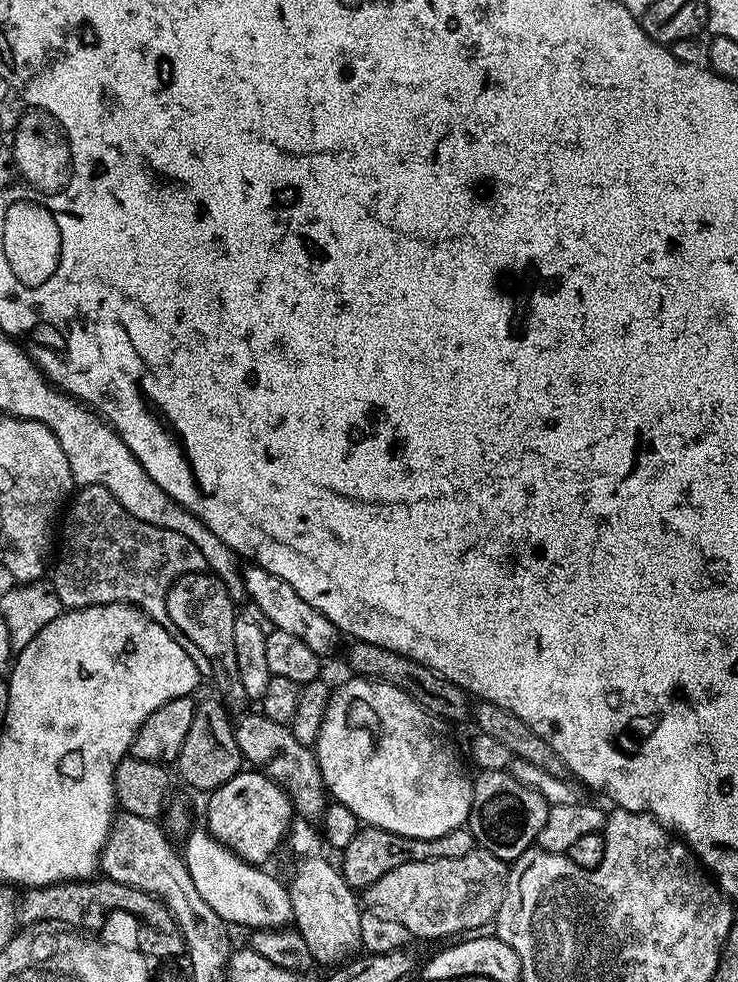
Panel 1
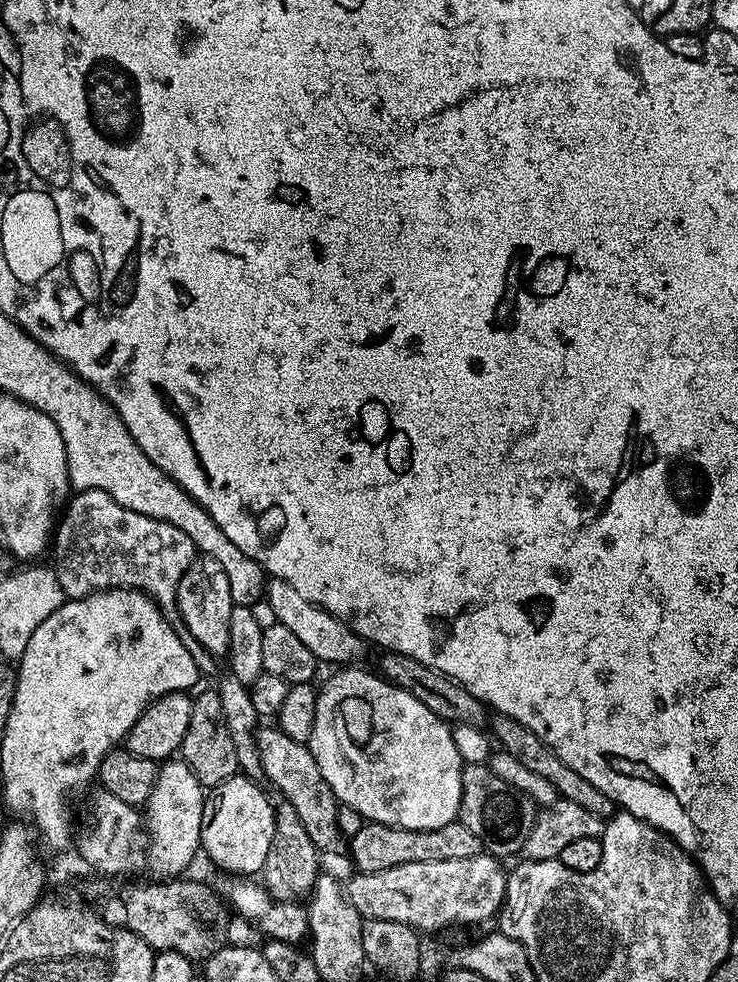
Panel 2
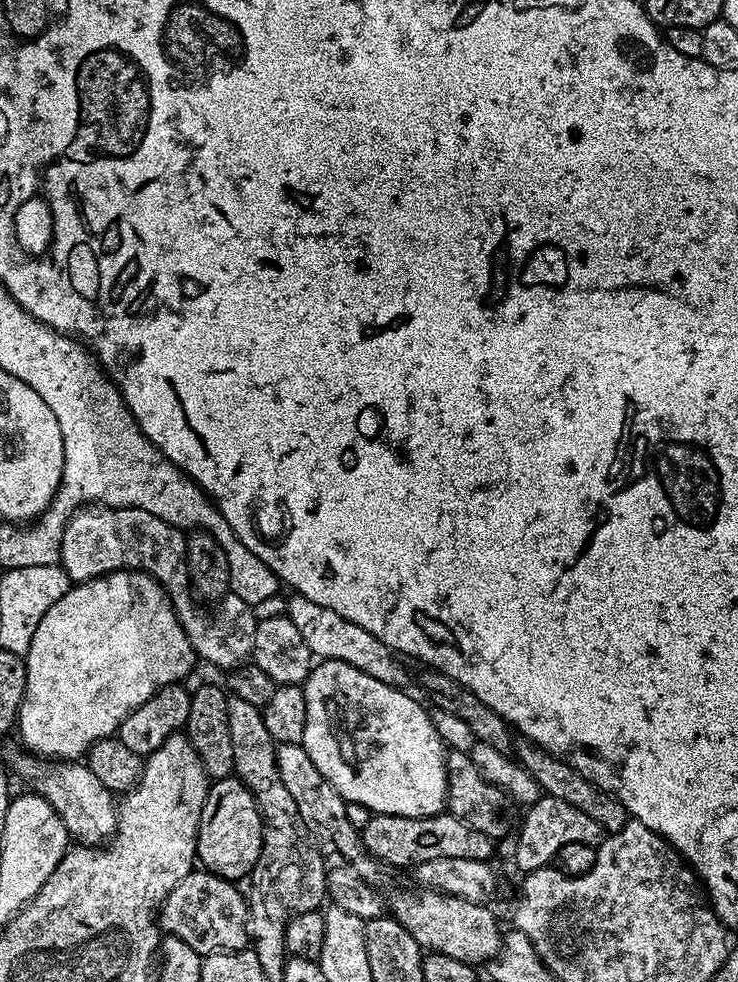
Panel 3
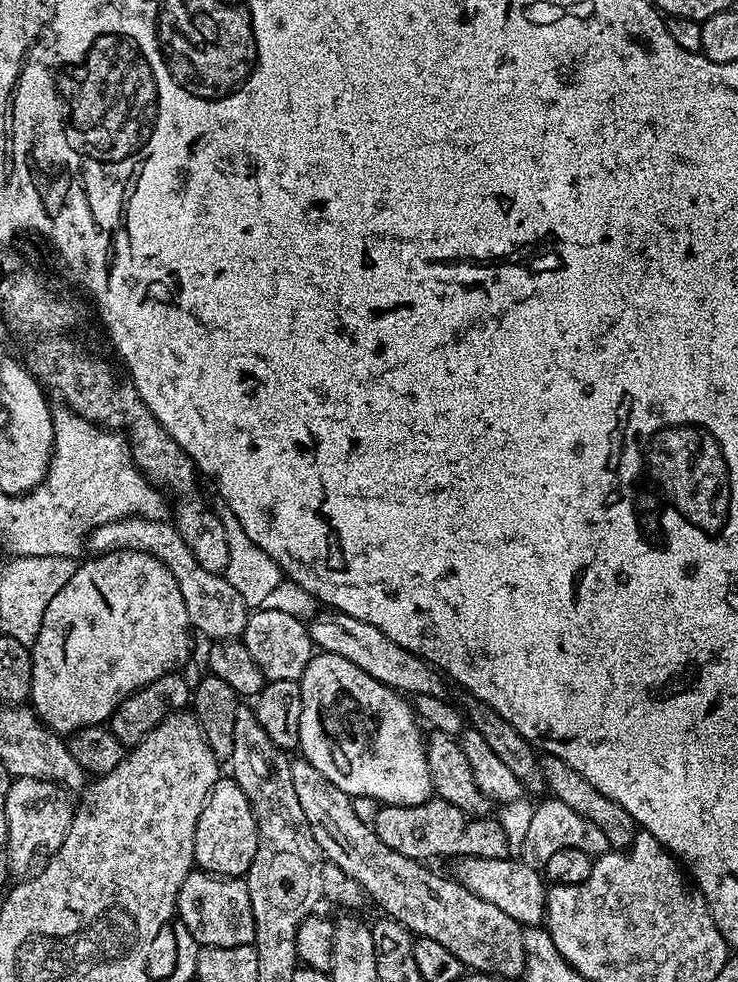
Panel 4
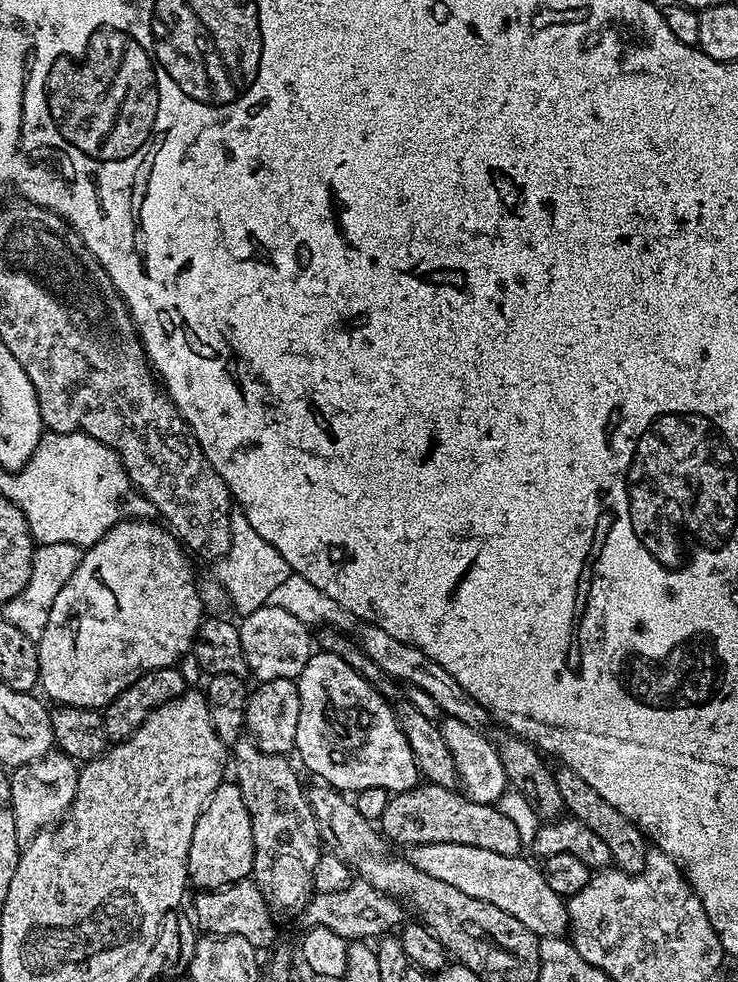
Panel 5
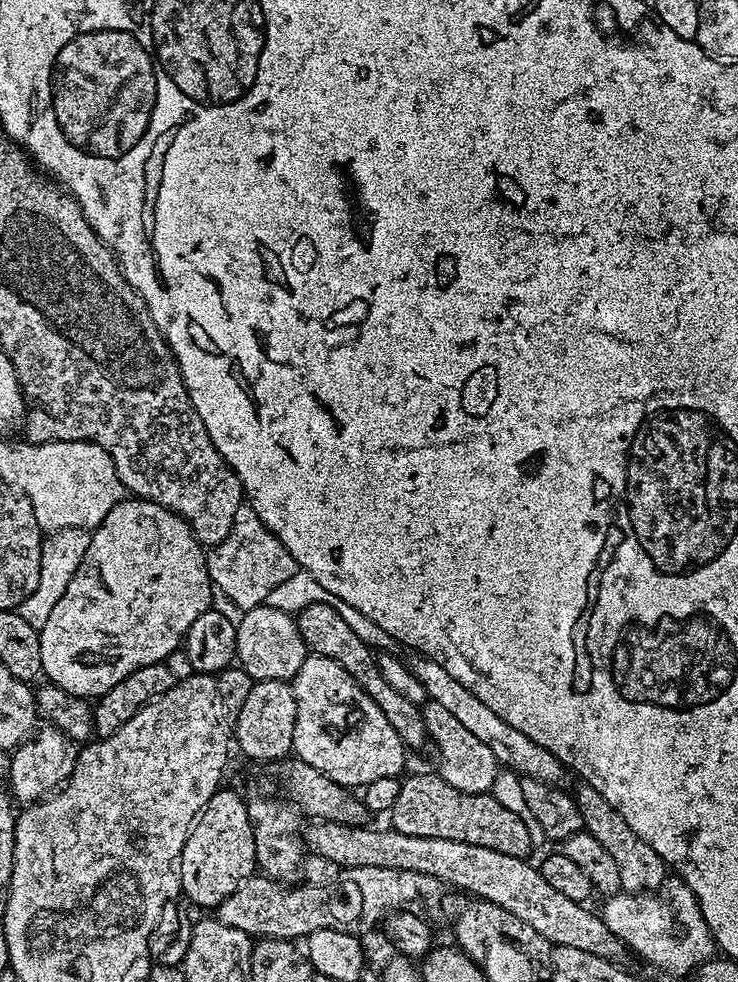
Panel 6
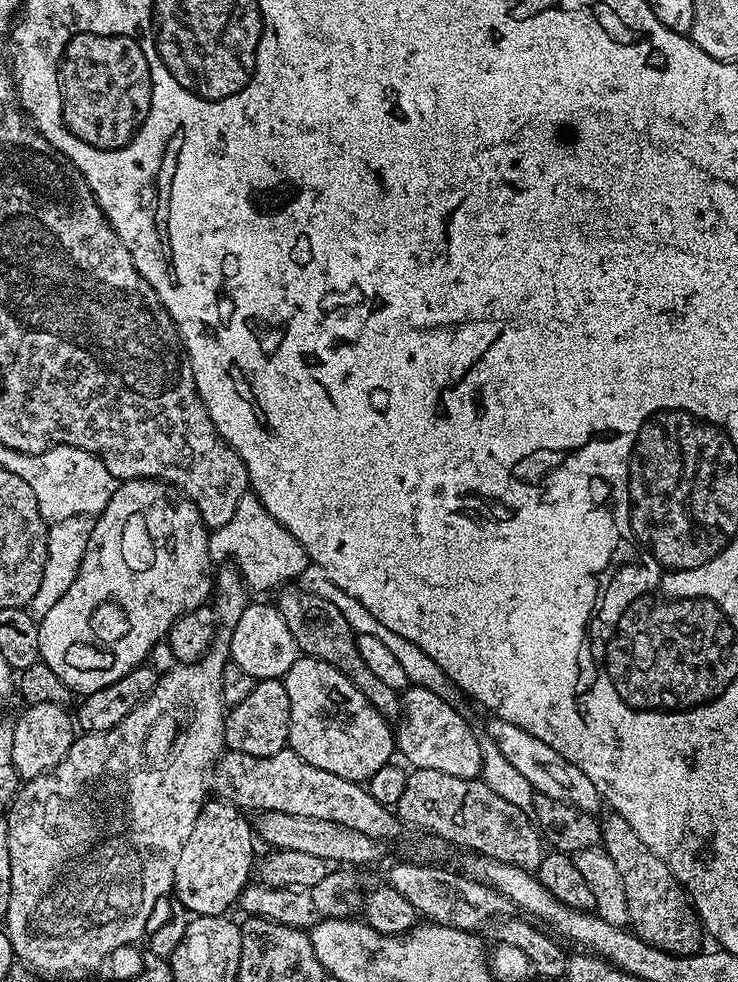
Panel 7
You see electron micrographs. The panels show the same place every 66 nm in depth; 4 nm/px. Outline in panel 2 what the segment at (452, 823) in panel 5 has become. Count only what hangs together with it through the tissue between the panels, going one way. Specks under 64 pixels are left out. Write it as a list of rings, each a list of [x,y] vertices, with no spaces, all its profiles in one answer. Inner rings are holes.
[[[366,822],[358,834],[350,838],[352,860],[362,872],[377,872],[390,866],[398,866],[396,860],[404,863],[420,862],[420,856],[447,856],[448,859],[472,858],[485,851],[485,846],[471,830],[462,823],[438,826],[438,830],[406,830],[391,828],[385,824]]]

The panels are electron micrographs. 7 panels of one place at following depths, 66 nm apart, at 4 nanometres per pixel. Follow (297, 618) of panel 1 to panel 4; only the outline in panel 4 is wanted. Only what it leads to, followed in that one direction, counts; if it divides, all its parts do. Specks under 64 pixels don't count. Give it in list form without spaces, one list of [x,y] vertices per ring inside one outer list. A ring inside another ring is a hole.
[[[320,610],[311,617],[308,632],[312,636],[313,645],[320,652],[338,654],[342,658],[354,662],[354,666],[358,666],[358,670],[366,670],[366,674],[370,674],[370,678],[382,682],[388,688],[393,688],[395,692],[408,696],[443,697],[445,695],[445,679],[433,665],[421,659],[415,652],[398,646],[398,642],[390,642],[390,638],[386,638],[386,634],[382,634],[382,630],[378,630],[378,626],[370,626],[370,622],[350,618],[350,614],[345,612]]]

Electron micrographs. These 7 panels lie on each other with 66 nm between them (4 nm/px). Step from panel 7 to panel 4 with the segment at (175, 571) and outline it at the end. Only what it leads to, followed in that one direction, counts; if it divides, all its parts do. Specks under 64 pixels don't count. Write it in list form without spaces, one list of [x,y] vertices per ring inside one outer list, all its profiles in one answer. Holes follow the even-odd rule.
[[[121,548],[119,552],[105,552],[93,555],[92,560],[85,564],[81,563],[66,586],[59,590],[58,594],[51,598],[46,607],[44,621],[38,631],[37,640],[31,644],[32,649],[32,695],[30,707],[39,716],[40,721],[51,728],[57,734],[71,734],[80,728],[94,728],[111,721],[114,710],[123,700],[133,696],[140,688],[145,688],[156,678],[162,678],[167,672],[177,671],[188,660],[192,652],[193,629],[188,622],[188,611],[186,610],[186,598],[182,598],[182,590],[170,574],[170,570],[158,558],[134,548]]]

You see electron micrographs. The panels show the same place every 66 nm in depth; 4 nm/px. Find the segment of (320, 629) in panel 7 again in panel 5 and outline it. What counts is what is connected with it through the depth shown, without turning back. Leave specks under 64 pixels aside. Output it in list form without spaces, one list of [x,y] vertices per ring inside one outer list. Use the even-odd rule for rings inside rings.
[[[324,630],[321,636],[318,636],[318,644],[325,652],[332,652],[341,658],[353,668],[359,676],[365,676],[374,687],[381,692],[385,700],[395,702],[394,711],[398,726],[406,734],[406,740],[410,742],[410,750],[414,754],[416,764],[420,767],[421,777],[427,783],[446,786],[447,788],[456,788],[458,777],[456,767],[454,766],[454,754],[450,754],[450,746],[446,746],[446,738],[442,738],[442,730],[439,723],[430,718],[426,718],[414,706],[413,702],[405,699],[405,689],[390,676],[385,676],[384,671],[375,664],[375,662],[363,652],[355,643],[347,640],[347,635],[341,634],[336,630]],[[340,635],[340,636],[339,636]],[[396,700],[399,700],[398,702]]]

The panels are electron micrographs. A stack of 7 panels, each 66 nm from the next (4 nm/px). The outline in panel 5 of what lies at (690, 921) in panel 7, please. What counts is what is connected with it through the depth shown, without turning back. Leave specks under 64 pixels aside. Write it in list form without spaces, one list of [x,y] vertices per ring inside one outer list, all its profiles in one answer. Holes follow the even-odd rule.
[[[557,767],[554,775],[558,794],[562,794],[567,815],[573,820],[590,826],[590,830],[594,830],[594,834],[598,834],[598,838],[606,842],[612,855],[612,864],[619,871],[630,873],[642,871],[650,848],[638,825],[630,818],[626,818],[622,810],[614,810],[614,806],[610,806],[610,802],[606,802],[606,798],[602,798],[602,794],[598,794],[598,790],[594,790],[594,786],[590,786],[590,782],[586,782],[586,778],[579,776],[572,768]]]

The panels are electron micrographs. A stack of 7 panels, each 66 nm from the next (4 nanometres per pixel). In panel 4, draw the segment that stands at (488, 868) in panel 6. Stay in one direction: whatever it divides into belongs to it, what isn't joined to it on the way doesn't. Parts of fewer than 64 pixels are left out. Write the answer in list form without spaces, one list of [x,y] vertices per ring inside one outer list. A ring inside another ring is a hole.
[[[465,856],[457,859],[455,864],[455,879],[459,880],[462,886],[466,886],[466,890],[478,894],[478,898],[482,898],[486,902],[494,902],[494,906],[498,906],[498,910],[510,914],[510,918],[517,920],[521,926],[536,926],[544,920],[545,881],[537,869],[531,868],[523,860]]]

